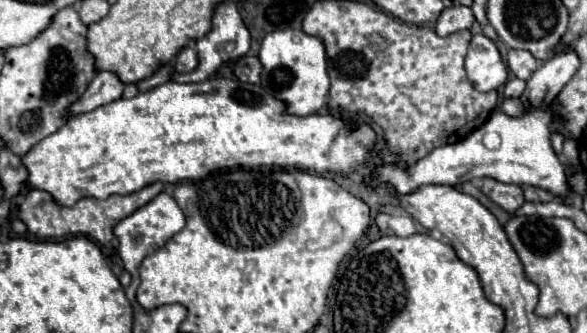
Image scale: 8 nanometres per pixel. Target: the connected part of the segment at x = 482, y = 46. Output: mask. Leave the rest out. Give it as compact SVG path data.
M473 35L465 57L467 79L477 91L495 91L507 82L508 68L495 43L485 35Z

